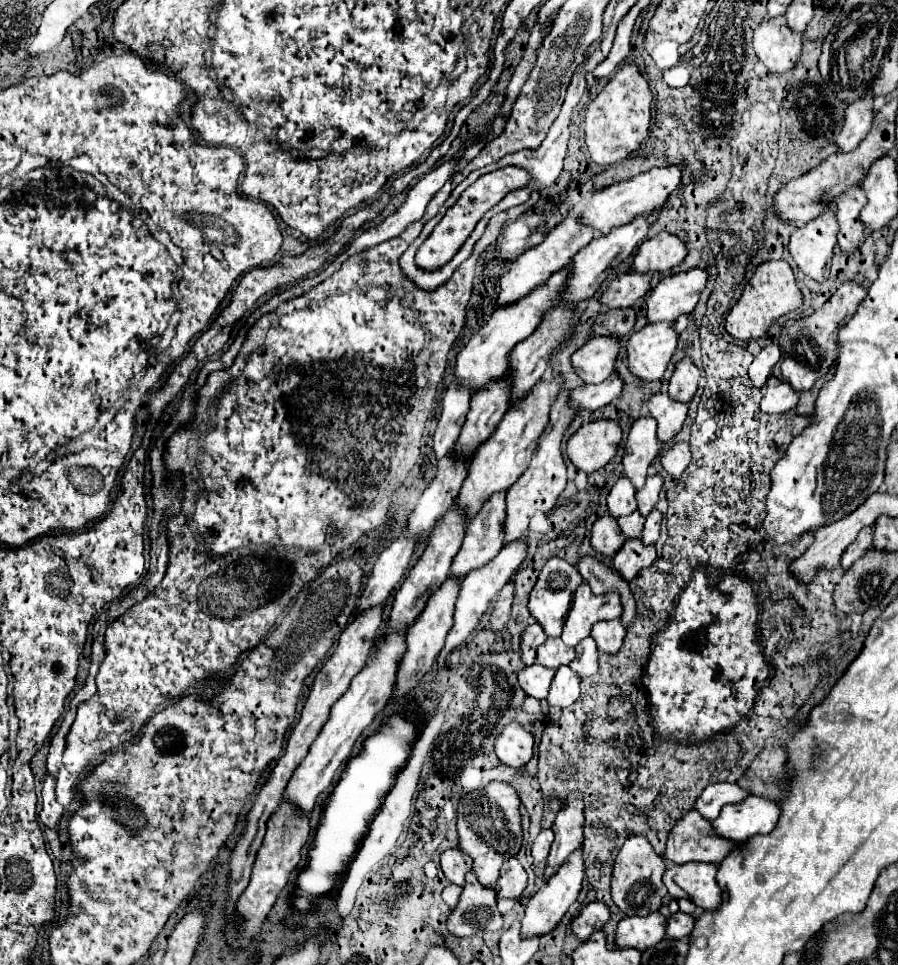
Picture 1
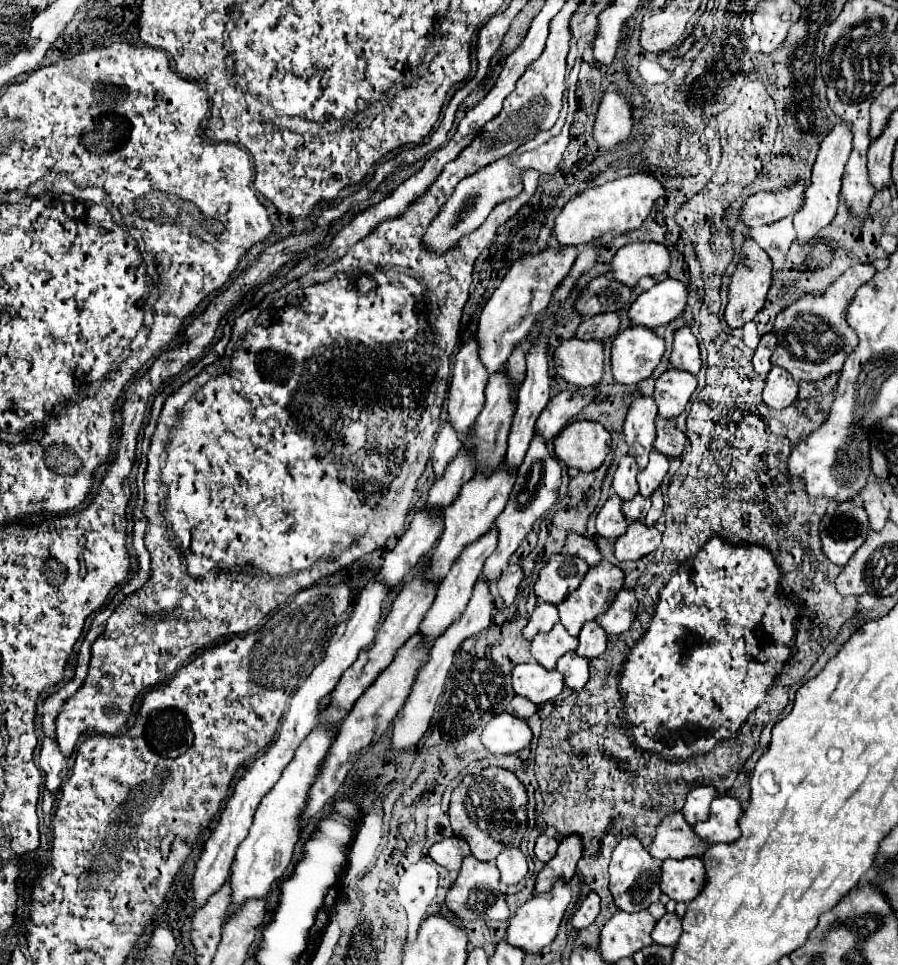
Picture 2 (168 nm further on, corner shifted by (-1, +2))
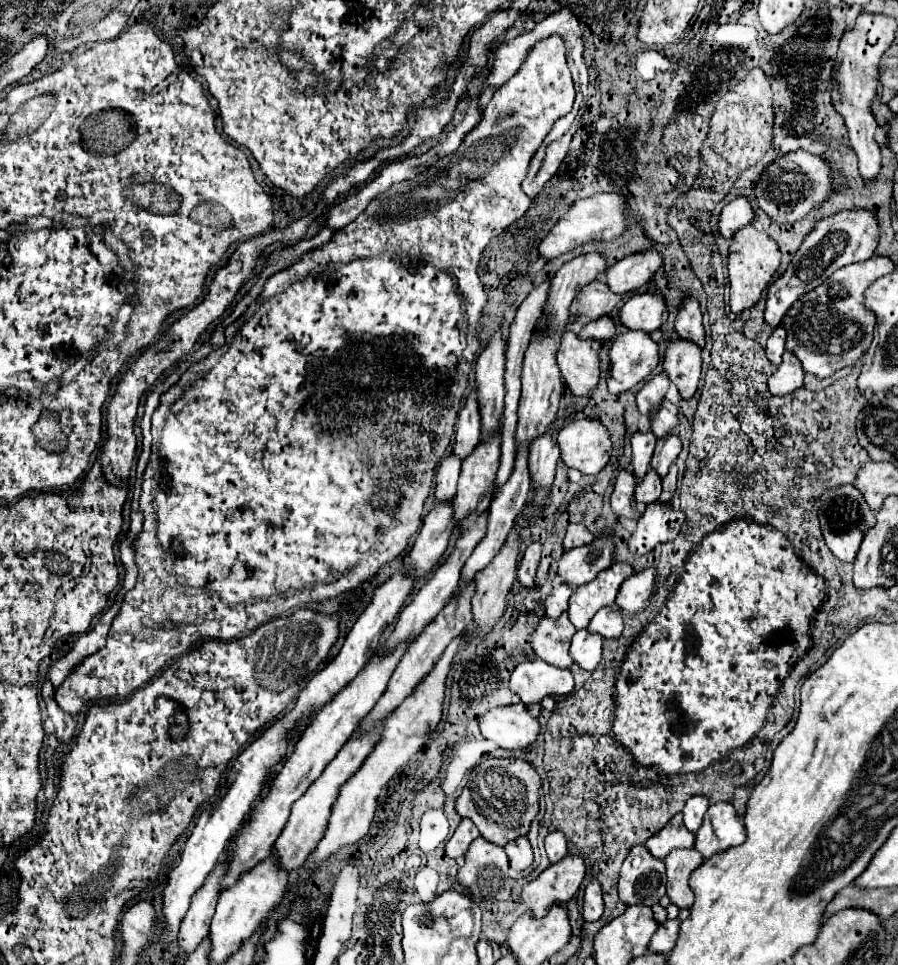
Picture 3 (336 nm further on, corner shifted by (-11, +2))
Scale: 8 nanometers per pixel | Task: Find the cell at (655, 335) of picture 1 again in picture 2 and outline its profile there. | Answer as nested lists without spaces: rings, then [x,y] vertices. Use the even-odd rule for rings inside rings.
[[[630,326],[612,340],[612,376],[618,384],[638,384],[654,372],[662,354],[662,338],[658,338],[650,328]]]

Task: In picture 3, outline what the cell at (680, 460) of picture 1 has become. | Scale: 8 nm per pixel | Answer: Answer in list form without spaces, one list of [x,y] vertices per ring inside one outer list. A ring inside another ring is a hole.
[[[666,400],[664,406],[660,406],[658,416],[652,418],[650,430],[656,434],[656,438],[664,438],[672,430],[676,430],[678,424],[680,424],[680,406],[676,406],[676,404]]]

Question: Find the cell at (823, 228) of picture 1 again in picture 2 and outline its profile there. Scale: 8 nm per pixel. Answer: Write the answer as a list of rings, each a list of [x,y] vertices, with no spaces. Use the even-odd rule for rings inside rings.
[[[836,124],[832,128],[832,132],[822,140],[816,162],[812,166],[812,182],[806,188],[804,194],[804,204],[802,210],[798,210],[798,214],[794,214],[794,228],[796,228],[796,236],[802,244],[806,244],[810,238],[814,236],[822,236],[822,228],[826,228],[832,218],[836,216],[836,206],[838,206],[838,194],[840,194],[840,180],[844,174],[844,166],[848,162],[848,154],[852,150],[852,132],[850,132],[850,124]]]

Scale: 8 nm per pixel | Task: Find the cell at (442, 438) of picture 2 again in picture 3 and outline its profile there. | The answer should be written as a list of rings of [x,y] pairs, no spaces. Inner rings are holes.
[[[450,452],[442,462],[440,466],[436,468],[436,480],[434,480],[434,494],[438,500],[446,502],[446,500],[452,500],[456,496],[456,482],[458,482],[458,474],[460,474],[460,466],[462,466],[462,460]]]

